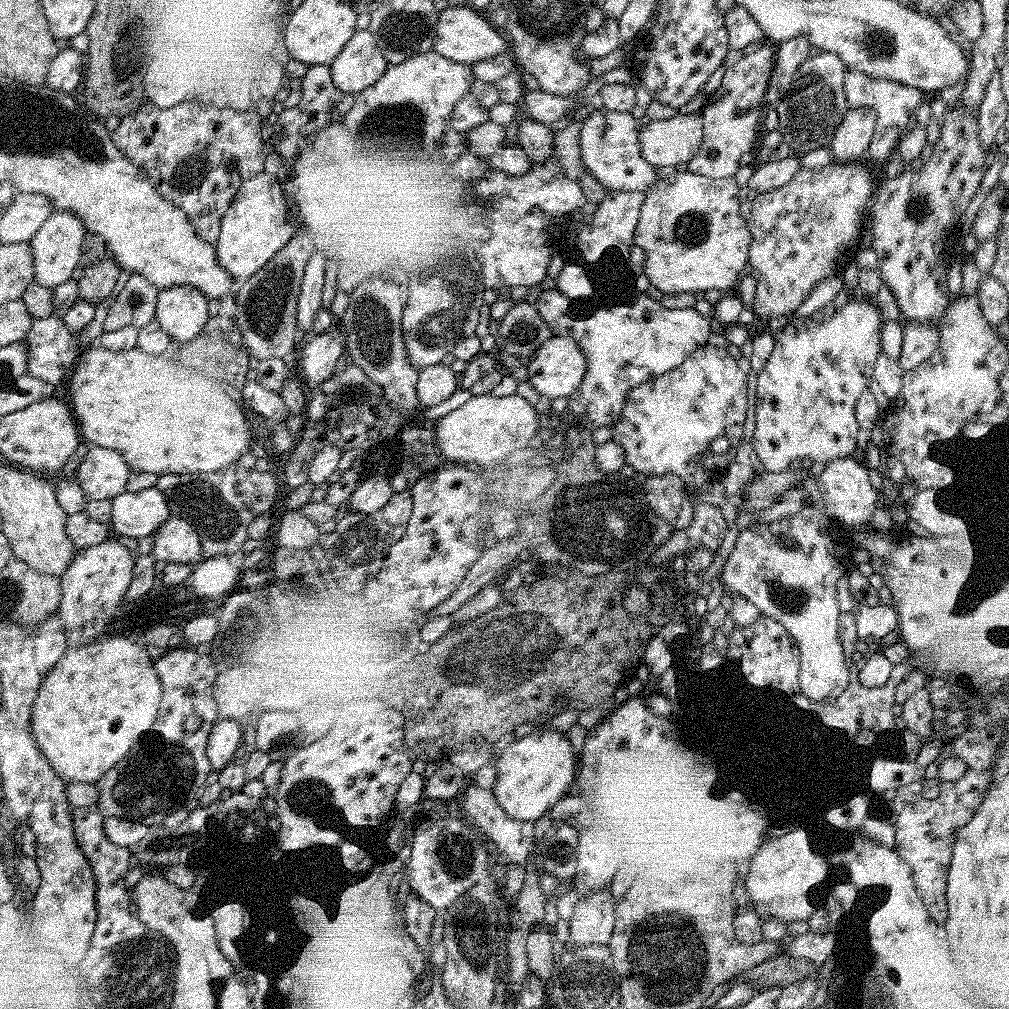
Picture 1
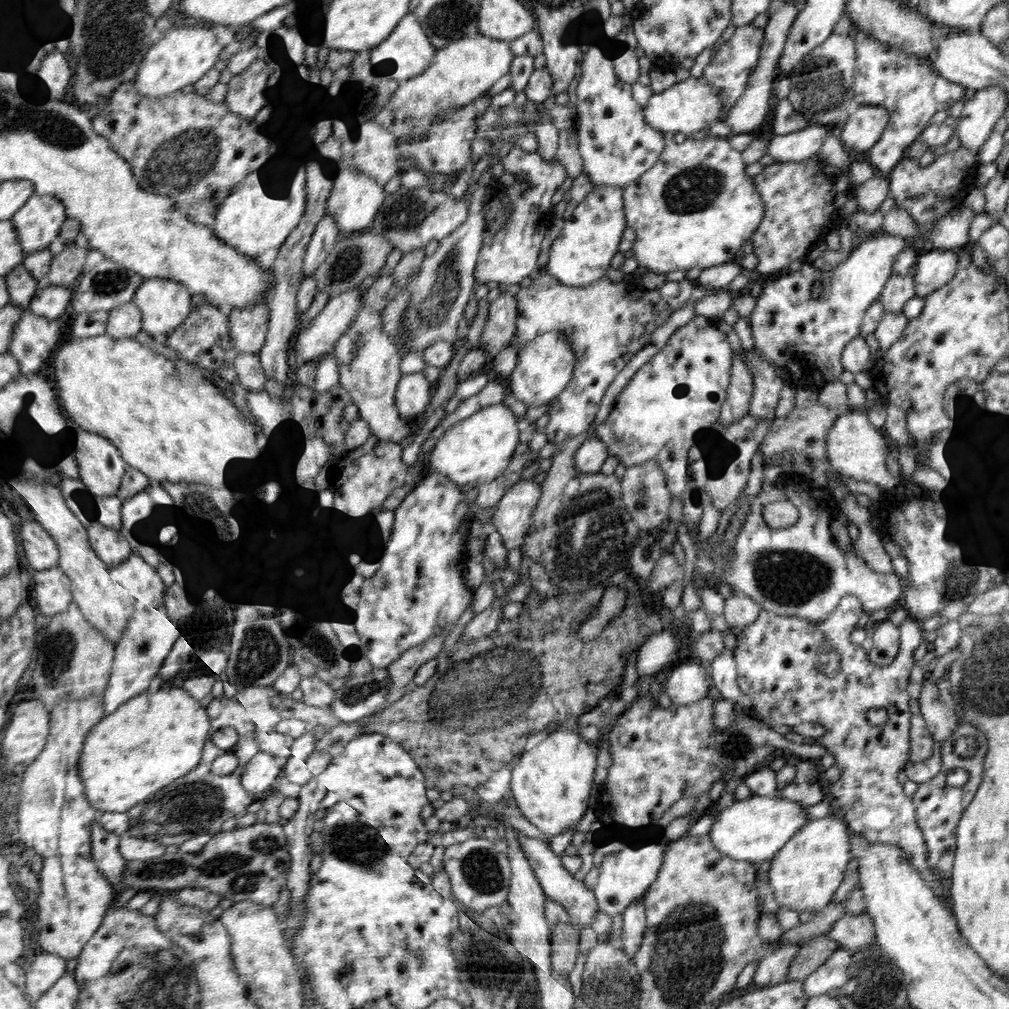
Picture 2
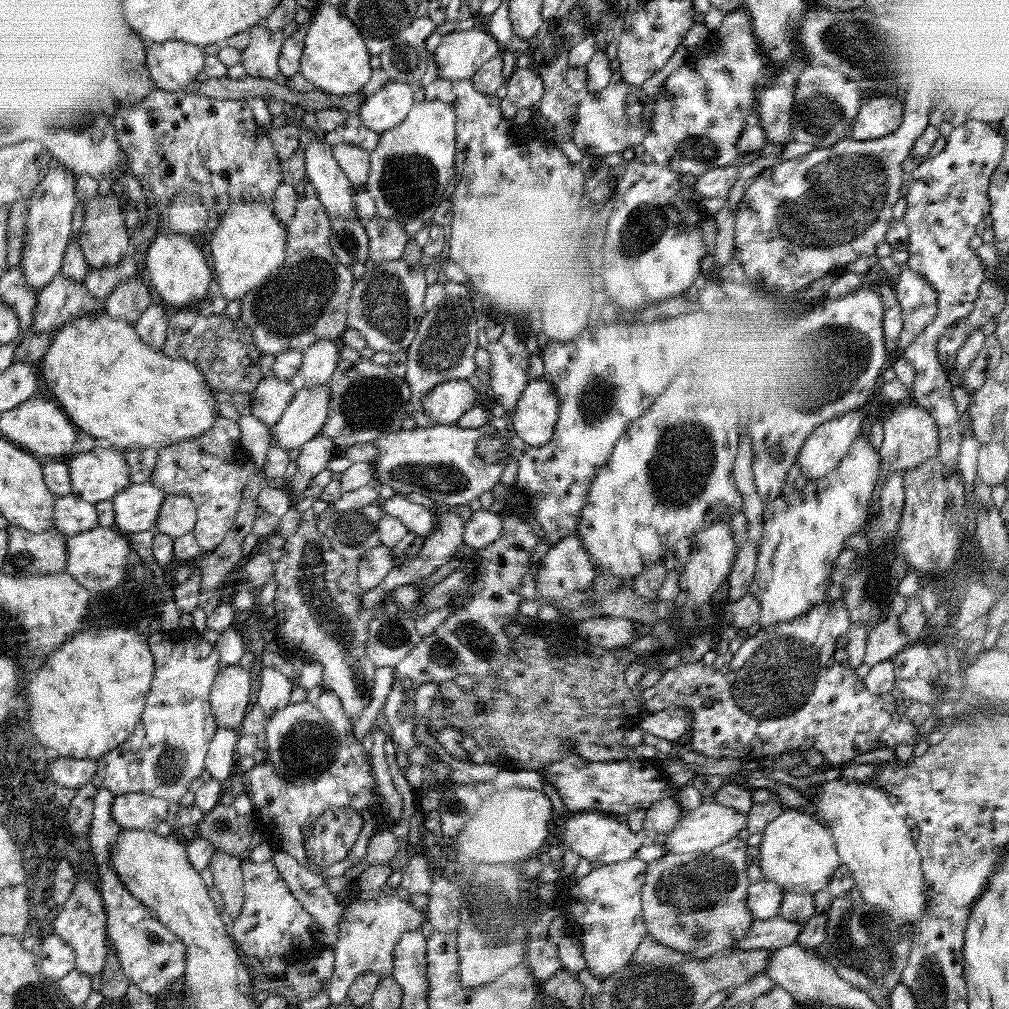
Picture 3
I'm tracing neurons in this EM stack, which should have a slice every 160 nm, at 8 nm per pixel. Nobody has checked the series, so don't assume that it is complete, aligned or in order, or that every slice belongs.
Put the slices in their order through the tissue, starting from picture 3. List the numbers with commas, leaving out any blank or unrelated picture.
3, 1, 2

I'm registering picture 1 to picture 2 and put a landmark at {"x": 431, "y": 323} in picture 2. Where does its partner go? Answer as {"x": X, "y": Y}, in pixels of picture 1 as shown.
{"x": 447, "y": 324}

